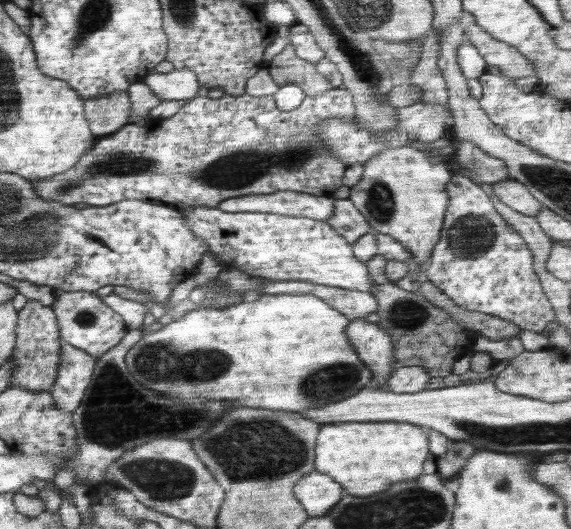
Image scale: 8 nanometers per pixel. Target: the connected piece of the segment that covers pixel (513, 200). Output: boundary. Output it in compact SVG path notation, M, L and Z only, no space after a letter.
M504 180L492 186L494 195L508 207L519 211L527 216L536 217L543 208L541 203L532 197L532 194L526 189L525 185L517 181Z

